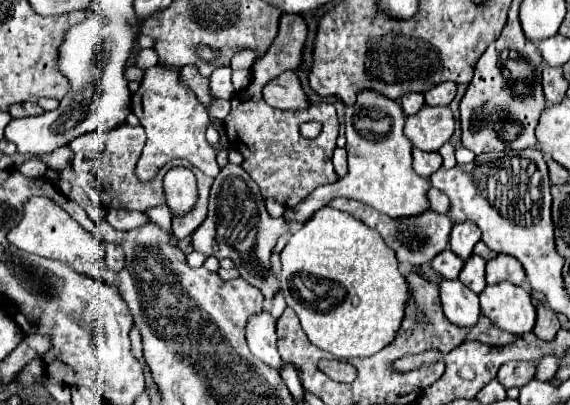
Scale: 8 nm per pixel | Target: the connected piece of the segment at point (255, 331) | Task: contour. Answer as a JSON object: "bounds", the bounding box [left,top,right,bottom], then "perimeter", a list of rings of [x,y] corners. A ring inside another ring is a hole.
{"bounds":[246,310,286,370],"perimeter":[[[268,310],[252,316],[246,326],[246,340],[250,352],[260,358],[264,364],[272,366],[274,370],[284,370],[286,362],[280,358],[276,350],[276,320]]]}

